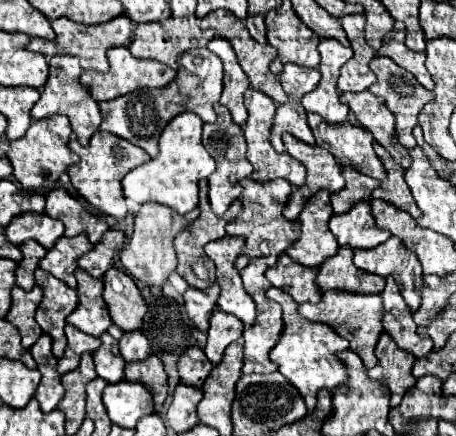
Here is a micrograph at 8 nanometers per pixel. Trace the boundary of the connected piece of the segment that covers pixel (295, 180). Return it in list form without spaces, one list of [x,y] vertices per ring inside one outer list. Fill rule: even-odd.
[[[248,88],[246,94],[244,94],[244,104],[246,104],[246,110],[248,110],[248,122],[244,126],[244,138],[246,138],[246,144],[248,144],[248,160],[254,166],[252,178],[258,180],[258,182],[284,178],[292,186],[302,186],[304,178],[306,178],[306,168],[298,160],[294,160],[290,154],[278,154],[270,146],[270,128],[272,128],[272,120],[274,120],[274,114],[276,114],[274,100],[268,98],[266,94],[254,90],[254,88]]]

